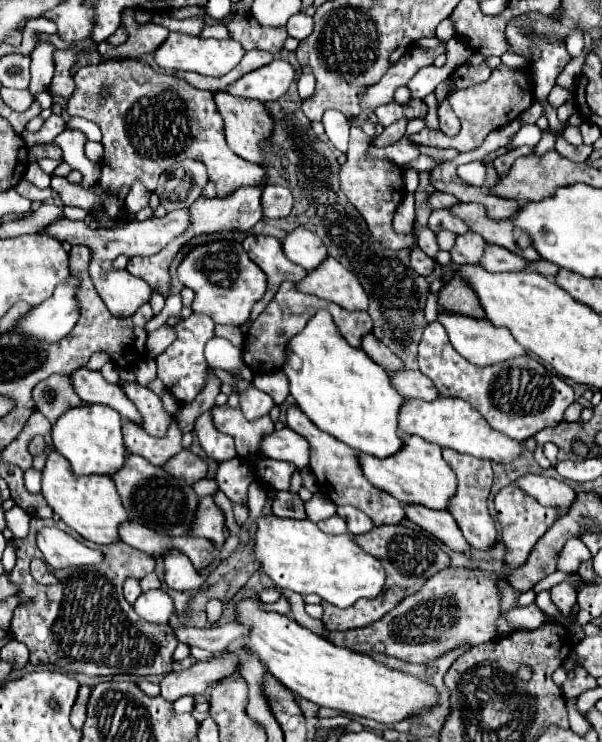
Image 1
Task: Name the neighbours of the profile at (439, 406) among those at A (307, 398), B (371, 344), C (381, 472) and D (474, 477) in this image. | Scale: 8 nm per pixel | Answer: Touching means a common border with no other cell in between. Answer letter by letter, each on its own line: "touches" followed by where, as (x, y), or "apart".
A: touches (397, 419)
B: apart
C: touches (424, 439)
D: touches (468, 454)

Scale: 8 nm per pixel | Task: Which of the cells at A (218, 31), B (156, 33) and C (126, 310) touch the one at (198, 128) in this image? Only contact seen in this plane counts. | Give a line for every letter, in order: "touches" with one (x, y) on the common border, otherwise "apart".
A: apart
B: touches (123, 57)
C: touches (122, 219)

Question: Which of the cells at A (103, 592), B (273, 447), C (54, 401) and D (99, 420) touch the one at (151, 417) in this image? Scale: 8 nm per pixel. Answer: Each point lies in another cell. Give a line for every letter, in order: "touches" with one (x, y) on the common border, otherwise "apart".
A: apart
B: apart
C: apart
D: apart

